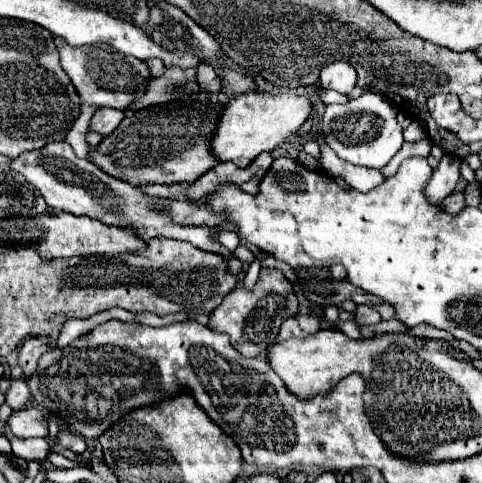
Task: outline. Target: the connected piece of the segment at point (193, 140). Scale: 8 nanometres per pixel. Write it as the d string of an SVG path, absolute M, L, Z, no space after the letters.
M203 92L203 98L197 98L195 104L177 102L127 112L117 130L91 152L91 160L109 176L129 184L195 182L203 172L219 164L209 148L223 108L225 104L219 102L217 94Z

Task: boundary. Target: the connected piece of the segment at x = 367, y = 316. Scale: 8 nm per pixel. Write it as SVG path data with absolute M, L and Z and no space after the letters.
M367 304L357 306L357 324L359 324L359 326L377 324L379 320L381 320L381 316L379 316L379 312L377 312L373 306L367 306Z

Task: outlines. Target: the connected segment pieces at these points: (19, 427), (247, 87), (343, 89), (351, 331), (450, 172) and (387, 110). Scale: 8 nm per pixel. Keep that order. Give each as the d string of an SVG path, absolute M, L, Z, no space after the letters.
M23 408L15 410L7 420L9 430L17 438L33 438L33 436L47 436L47 420L43 410L39 408Z
M221 68L221 70L219 70L219 76L223 78L223 86L225 86L225 94L227 94L227 96L235 96L235 94L241 94L241 92L251 92L251 90L255 90L253 78L245 76L245 74L239 74L239 72L235 72L235 70Z
M333 62L321 70L319 84L341 94L349 94L357 86L357 72L349 62Z
M349 320L345 322L338 321L338 328L347 334L351 339L358 340L361 339L359 332L359 326L355 323L354 320Z
M445 154L439 166L433 170L433 178L425 188L427 200L439 206L449 194L455 192L459 178L461 178L461 158L453 154Z
M369 92L349 100L347 104L327 106L321 120L321 132L327 146L331 146L331 150L335 150L339 158L351 164L381 170L403 144L403 128L399 126L395 116L397 116L397 108L391 100L383 98L383 94Z

